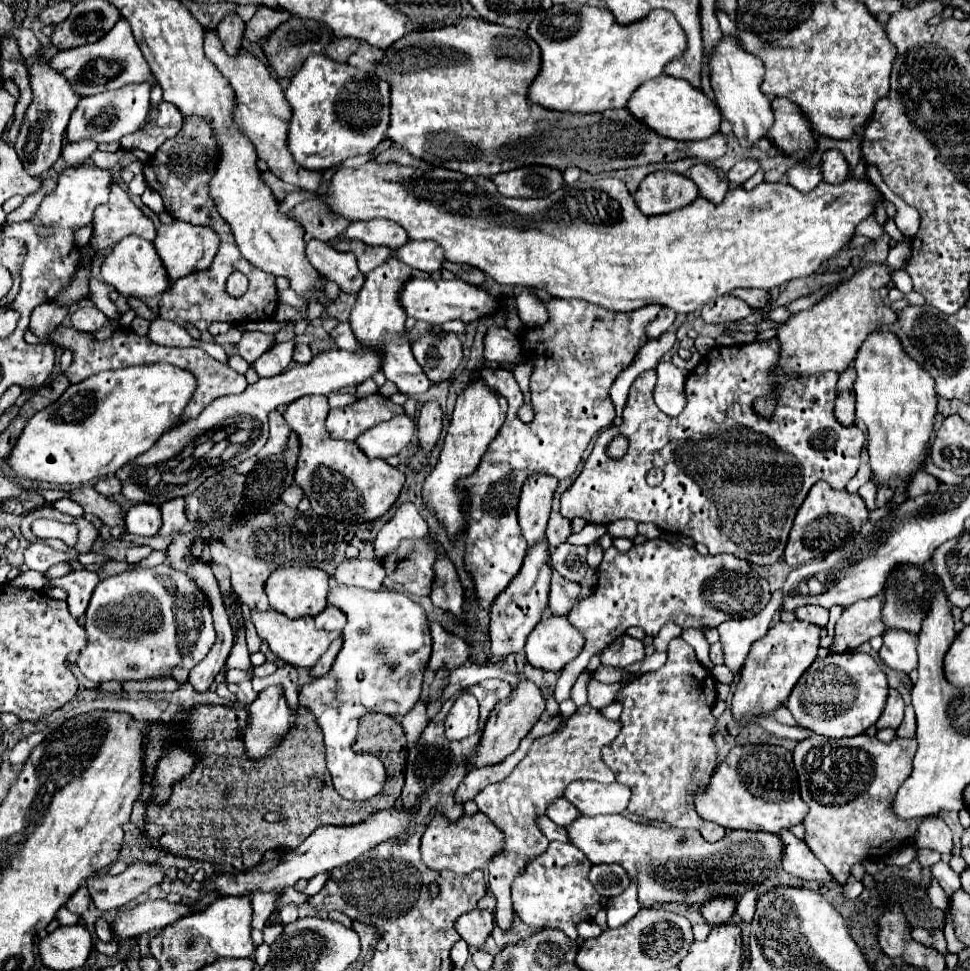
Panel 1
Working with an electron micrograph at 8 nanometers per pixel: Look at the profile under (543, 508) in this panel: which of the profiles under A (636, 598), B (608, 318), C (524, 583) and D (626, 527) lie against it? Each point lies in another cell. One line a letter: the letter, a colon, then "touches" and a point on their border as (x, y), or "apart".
A: apart
B: touches (516, 509)
C: touches (537, 543)
D: apart

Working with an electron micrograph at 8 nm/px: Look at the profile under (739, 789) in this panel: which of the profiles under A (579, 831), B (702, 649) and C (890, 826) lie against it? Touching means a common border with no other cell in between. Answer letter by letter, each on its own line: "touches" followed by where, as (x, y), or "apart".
A: touches (753, 830)
B: apart
C: touches (799, 788)

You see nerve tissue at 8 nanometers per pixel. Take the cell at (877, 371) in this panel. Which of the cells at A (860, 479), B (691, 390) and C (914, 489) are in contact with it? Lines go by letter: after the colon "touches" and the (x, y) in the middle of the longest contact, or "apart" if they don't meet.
A: touches (871, 471)
B: touches (864, 431)
C: touches (909, 480)

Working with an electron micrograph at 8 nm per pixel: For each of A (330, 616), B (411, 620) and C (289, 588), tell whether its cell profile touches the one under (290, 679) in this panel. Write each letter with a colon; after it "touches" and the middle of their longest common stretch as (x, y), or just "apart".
A: apart
B: touches (298, 697)
C: apart

